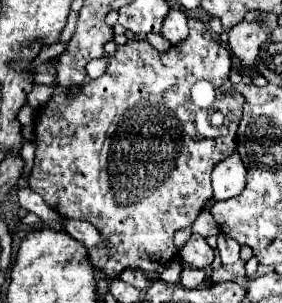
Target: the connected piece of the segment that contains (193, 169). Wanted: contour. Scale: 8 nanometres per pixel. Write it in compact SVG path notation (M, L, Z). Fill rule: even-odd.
M190 19L188 21L190 33L184 41L172 45L166 52L158 52L148 41L128 41L126 45L118 45L116 51L112 55L108 55L108 67L106 73L100 75L98 79L90 81L88 85L80 85L80 87L72 87L66 89L62 93L58 93L56 97L52 95L52 99L36 111L36 157L34 157L34 167L30 173L30 189L36 191L38 195L42 195L42 199L62 217L70 217L70 219L82 219L82 221L90 221L102 235L102 239L108 245L96 245L88 249L88 259L90 263L102 271L106 277L114 279L118 277L122 271L126 269L140 269L146 273L154 273L158 271L162 265L170 263L172 257L176 257L178 249L174 245L174 233L178 229L184 229L188 225L192 225L196 221L196 217L200 215L200 211L204 209L206 201L212 197L212 185L210 185L210 173L212 167L220 161L226 159L228 155L232 155L236 151L236 131L238 131L238 123L242 117L242 107L232 107L232 105L214 105L212 109L208 109L208 117L210 115L218 115L218 123L210 123L212 119L208 119L208 133L200 133L196 127L196 113L200 111L196 105L192 105L192 97L190 97L190 87L198 81L198 79L210 79L214 89L218 91L222 81L228 79L228 73L232 69L232 55L230 51L220 45L212 33L206 29L206 25L202 21Z

